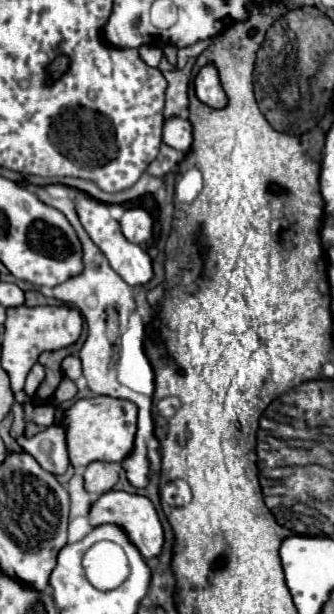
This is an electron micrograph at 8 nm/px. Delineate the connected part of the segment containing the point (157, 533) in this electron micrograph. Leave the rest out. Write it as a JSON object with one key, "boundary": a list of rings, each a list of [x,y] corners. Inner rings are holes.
{"boundary":[[[110,490],[104,492],[98,500],[94,500],[90,504],[90,512],[88,512],[88,520],[90,526],[100,526],[100,524],[116,524],[120,526],[126,536],[130,538],[130,542],[140,550],[140,554],[144,558],[152,558],[160,554],[162,542],[164,542],[164,532],[162,532],[162,524],[158,520],[156,508],[154,504],[140,494],[128,494],[128,492],[120,492],[120,490]]]}

